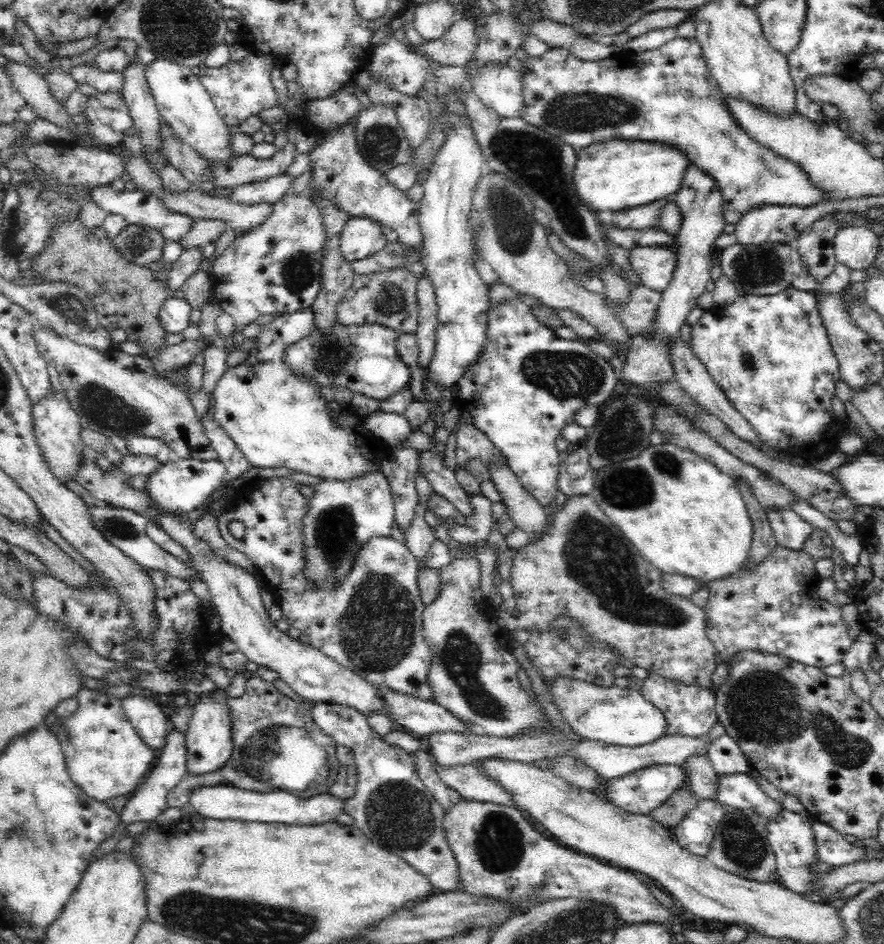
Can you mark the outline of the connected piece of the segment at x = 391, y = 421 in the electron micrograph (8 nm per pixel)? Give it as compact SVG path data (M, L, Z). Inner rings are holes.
M378 410L362 417L362 426L388 448L395 448L408 434L410 423L402 414Z

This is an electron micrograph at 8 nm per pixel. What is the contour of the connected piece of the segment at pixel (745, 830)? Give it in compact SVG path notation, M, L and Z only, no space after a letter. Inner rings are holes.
M734 809L732 813L725 813L725 816L718 822L712 844L705 857L715 867L726 872L748 880L768 882L768 878L776 870L777 864L774 851L768 842L767 833L764 821L760 821L756 817L748 817L746 813L740 814L738 809Z

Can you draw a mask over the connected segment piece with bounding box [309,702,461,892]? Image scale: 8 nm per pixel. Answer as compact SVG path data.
M314 702L309 712L315 724L337 745L353 750L358 782L355 793L343 802L345 812L354 818L353 824L376 846L397 854L425 875L437 892L459 890L458 863L443 827L444 809L418 776L412 754L388 744L355 708L337 702Z

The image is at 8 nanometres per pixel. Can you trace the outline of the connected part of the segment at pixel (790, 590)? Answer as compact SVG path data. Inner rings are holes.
M777 544L777 547L766 554L766 558L758 564L749 564L747 560L736 570L736 572L729 574L728 577L718 578L717 581L710 581L705 584L708 588L710 596L708 603L703 608L705 615L705 633L710 639L710 642L714 645L714 650L717 651L718 657L727 658L730 654L740 653L742 650L750 649L755 650L758 653L770 653L781 654L791 658L792 661L800 662L806 666L816 666L818 668L824 668L830 666L830 664L836 664L842 662L844 655L847 654L848 649L852 646L852 641L848 637L848 628L846 623L841 619L841 607L834 602L826 602L818 597L818 583L822 578L818 575L815 569L814 560L803 548L800 550L792 550L790 548L784 548Z

